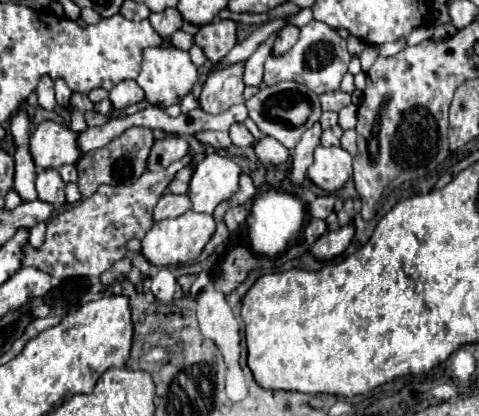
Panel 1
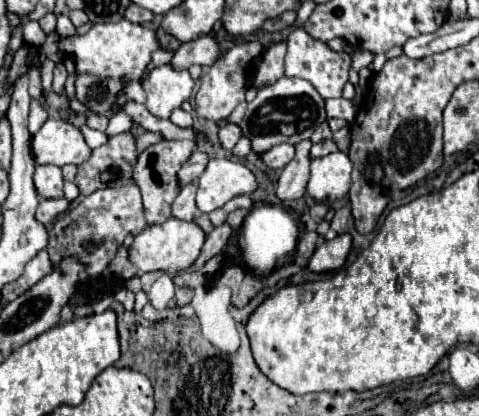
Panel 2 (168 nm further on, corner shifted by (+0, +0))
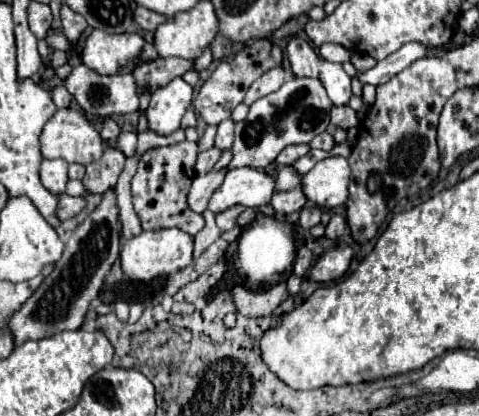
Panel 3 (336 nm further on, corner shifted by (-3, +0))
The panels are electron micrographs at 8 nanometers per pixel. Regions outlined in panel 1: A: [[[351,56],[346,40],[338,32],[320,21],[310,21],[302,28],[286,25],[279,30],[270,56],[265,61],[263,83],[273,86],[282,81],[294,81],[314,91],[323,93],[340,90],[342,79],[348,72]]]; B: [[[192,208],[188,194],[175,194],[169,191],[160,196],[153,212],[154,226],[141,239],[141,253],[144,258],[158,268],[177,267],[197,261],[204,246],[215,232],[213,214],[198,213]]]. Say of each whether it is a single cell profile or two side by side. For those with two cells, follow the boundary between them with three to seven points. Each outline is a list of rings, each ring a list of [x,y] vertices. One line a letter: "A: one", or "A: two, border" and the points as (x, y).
A: two, border (300, 28), (296, 42), (288, 50), (278, 55), (271, 54)
B: two, border (190, 208), (177, 216), (155, 221)

